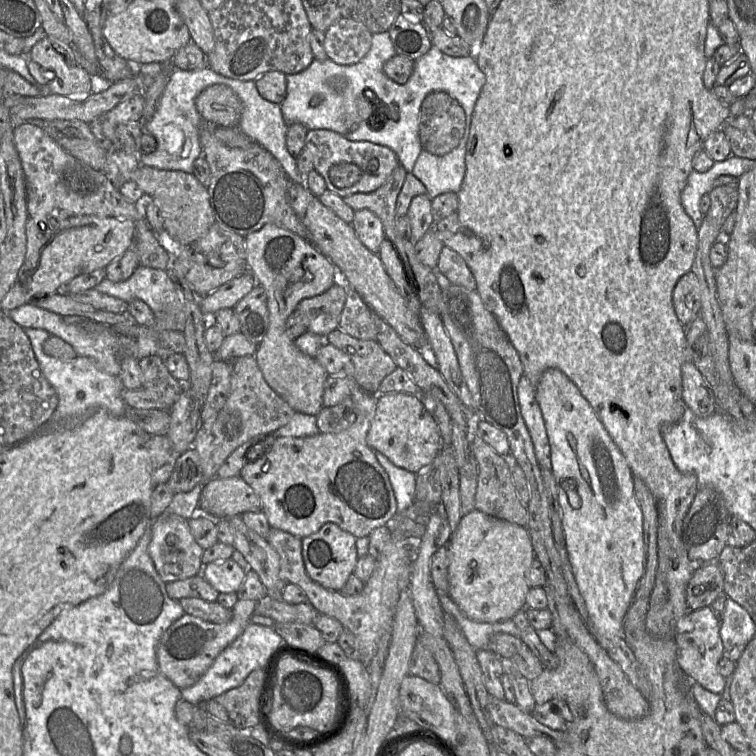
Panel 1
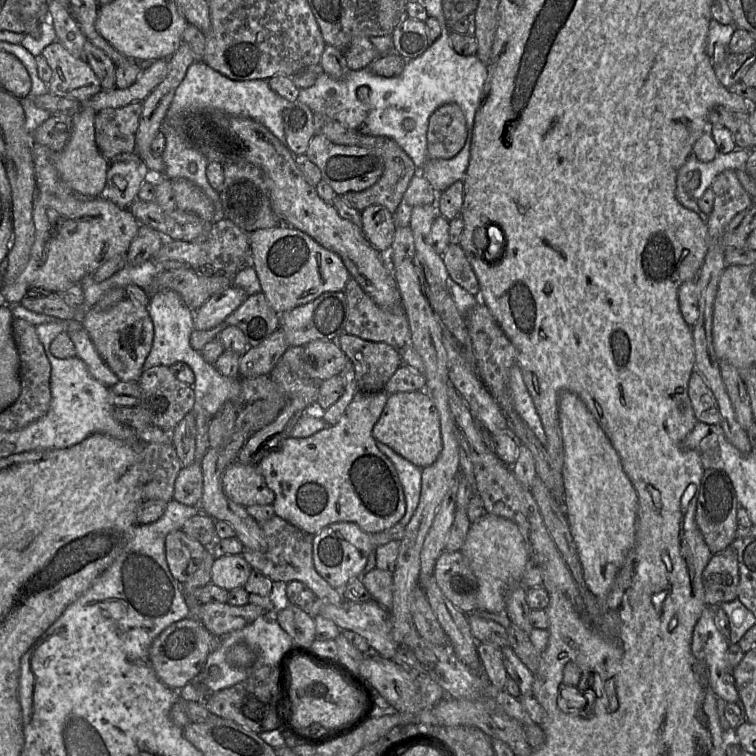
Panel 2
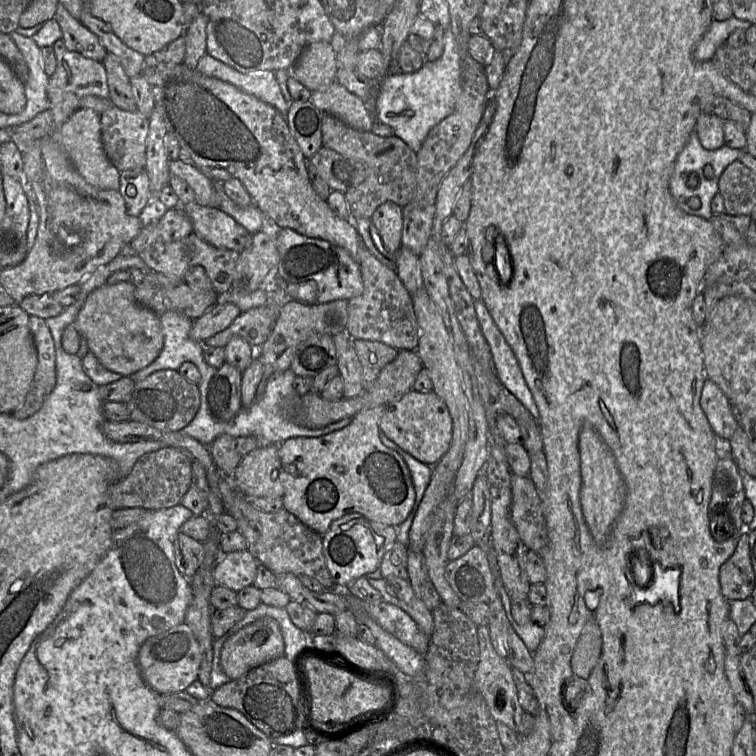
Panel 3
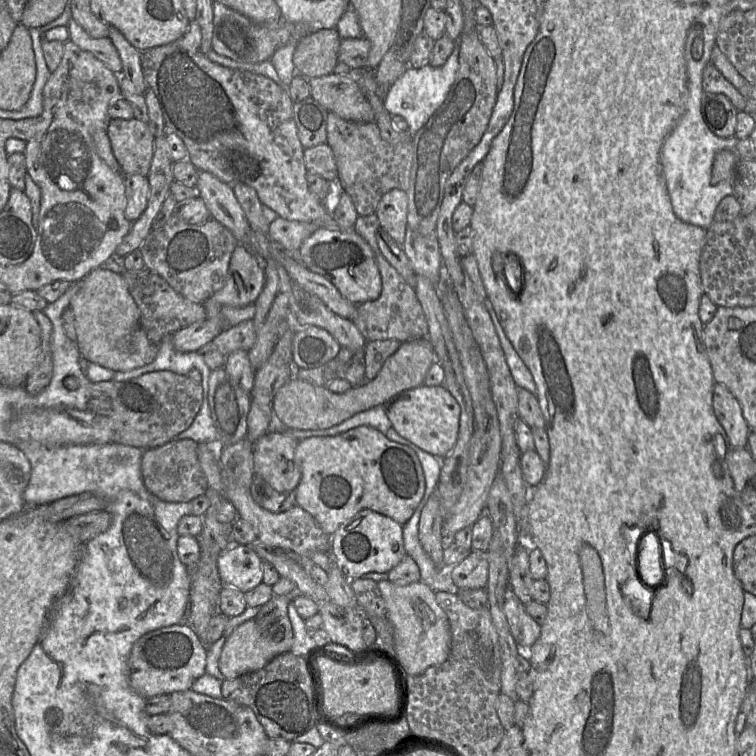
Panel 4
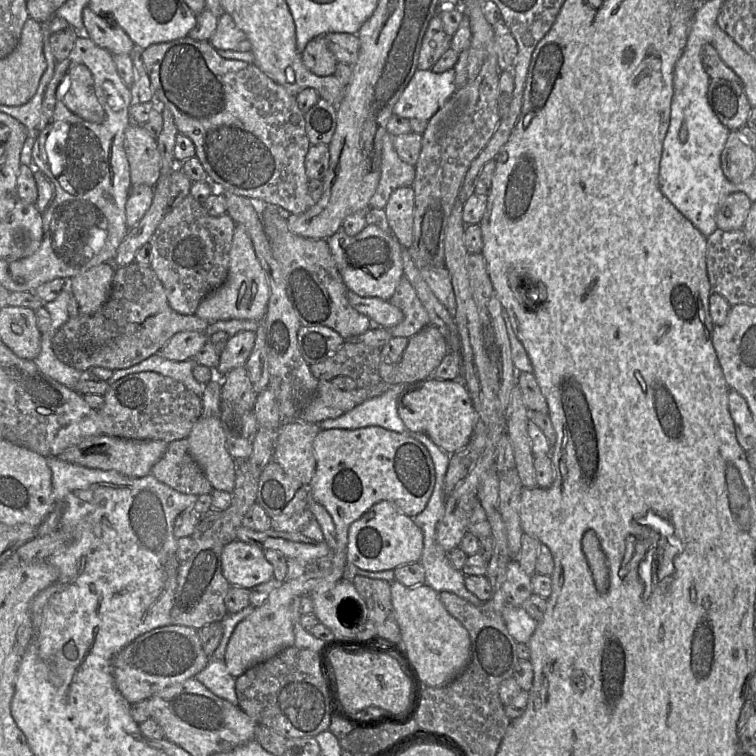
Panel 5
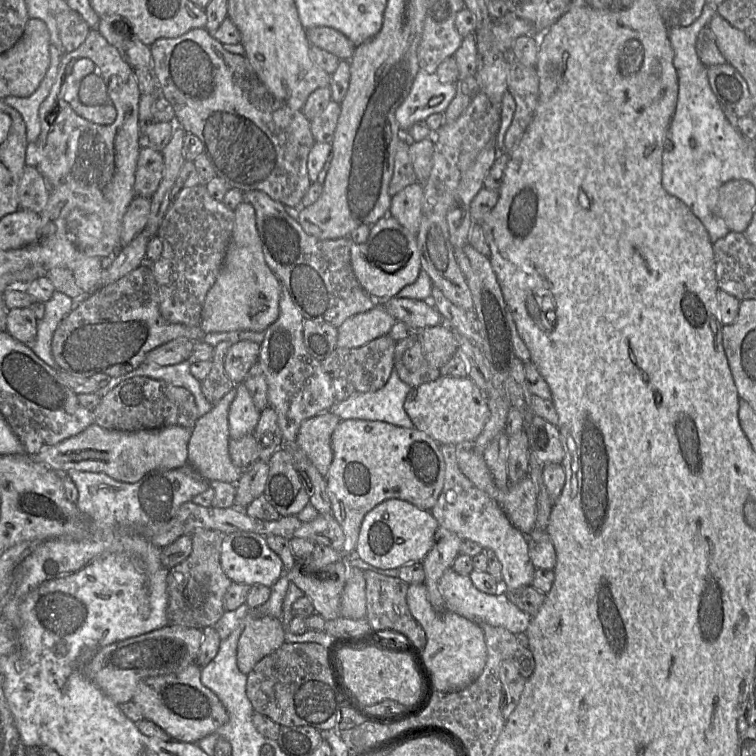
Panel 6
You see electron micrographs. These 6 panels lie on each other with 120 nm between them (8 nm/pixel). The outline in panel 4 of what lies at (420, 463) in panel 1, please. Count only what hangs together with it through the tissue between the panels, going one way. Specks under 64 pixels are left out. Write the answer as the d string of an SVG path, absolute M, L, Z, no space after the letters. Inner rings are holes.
M421 384L397 394L384 405L392 427L402 437L435 457L446 457L453 450L458 438L461 408L443 385Z

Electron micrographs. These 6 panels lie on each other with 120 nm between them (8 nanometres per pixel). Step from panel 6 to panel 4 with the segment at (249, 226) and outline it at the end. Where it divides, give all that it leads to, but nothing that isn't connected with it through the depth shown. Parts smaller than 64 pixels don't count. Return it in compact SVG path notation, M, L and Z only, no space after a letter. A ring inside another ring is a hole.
M238 243L234 249L228 274L224 286L214 292L210 298L214 299L222 306L243 307L255 303L265 284L265 270L261 267L256 256L247 246Z

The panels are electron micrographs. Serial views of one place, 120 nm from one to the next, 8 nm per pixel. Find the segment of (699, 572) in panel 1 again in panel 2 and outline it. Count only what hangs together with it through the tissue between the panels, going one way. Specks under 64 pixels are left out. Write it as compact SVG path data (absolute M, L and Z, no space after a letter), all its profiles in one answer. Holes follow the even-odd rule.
M727 547L712 555L702 572L702 584L707 606L716 608L737 599L739 564L734 548Z

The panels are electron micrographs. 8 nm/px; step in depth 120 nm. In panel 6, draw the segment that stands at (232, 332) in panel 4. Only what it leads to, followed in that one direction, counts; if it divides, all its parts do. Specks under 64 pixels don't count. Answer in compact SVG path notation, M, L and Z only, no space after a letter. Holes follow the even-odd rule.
M249 340L234 343L227 351L224 369L229 379L237 385L244 382L250 368L258 362L260 345Z

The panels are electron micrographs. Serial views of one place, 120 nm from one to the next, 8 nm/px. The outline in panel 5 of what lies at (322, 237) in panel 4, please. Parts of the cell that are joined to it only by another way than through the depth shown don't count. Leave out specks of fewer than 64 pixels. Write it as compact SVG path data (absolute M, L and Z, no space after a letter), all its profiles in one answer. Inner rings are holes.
M370 224L355 236L349 236L341 229L326 241L338 271L350 291L361 297L378 297L382 300L392 297L404 276L404 248L391 232Z

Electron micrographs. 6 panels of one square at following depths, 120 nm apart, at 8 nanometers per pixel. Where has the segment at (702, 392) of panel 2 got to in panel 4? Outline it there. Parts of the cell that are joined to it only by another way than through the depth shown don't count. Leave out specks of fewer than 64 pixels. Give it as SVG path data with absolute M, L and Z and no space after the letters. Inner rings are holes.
M715 382L713 410L733 448L747 448L751 429L737 398L722 384Z

